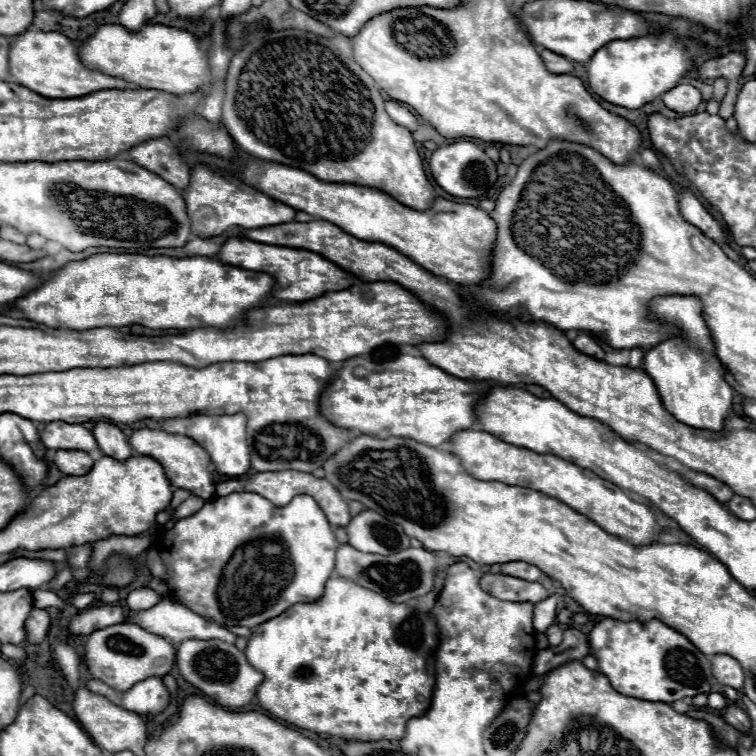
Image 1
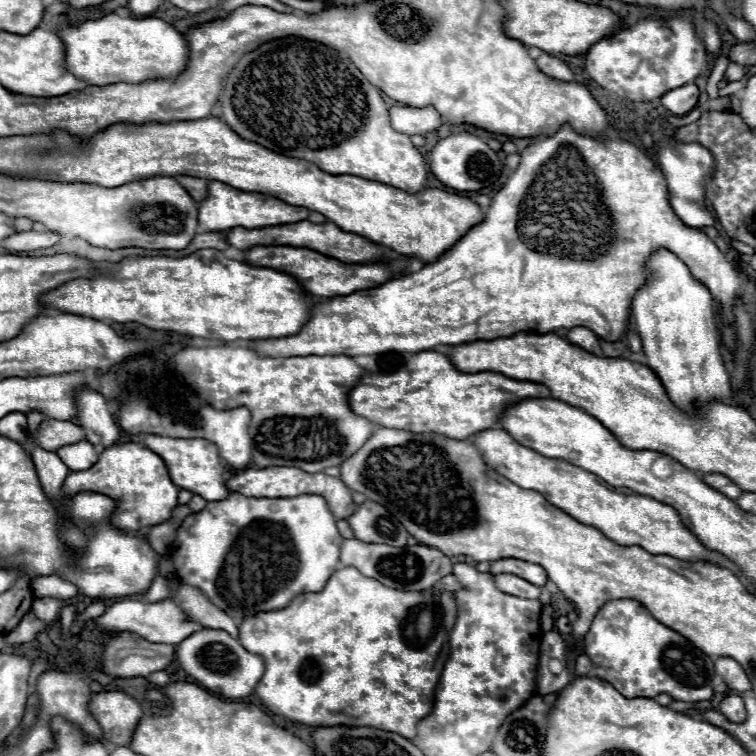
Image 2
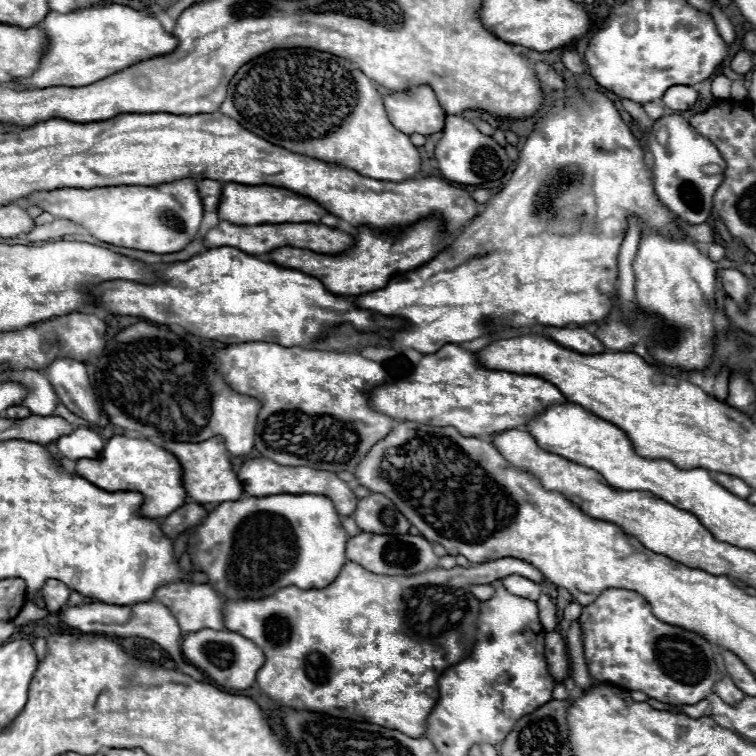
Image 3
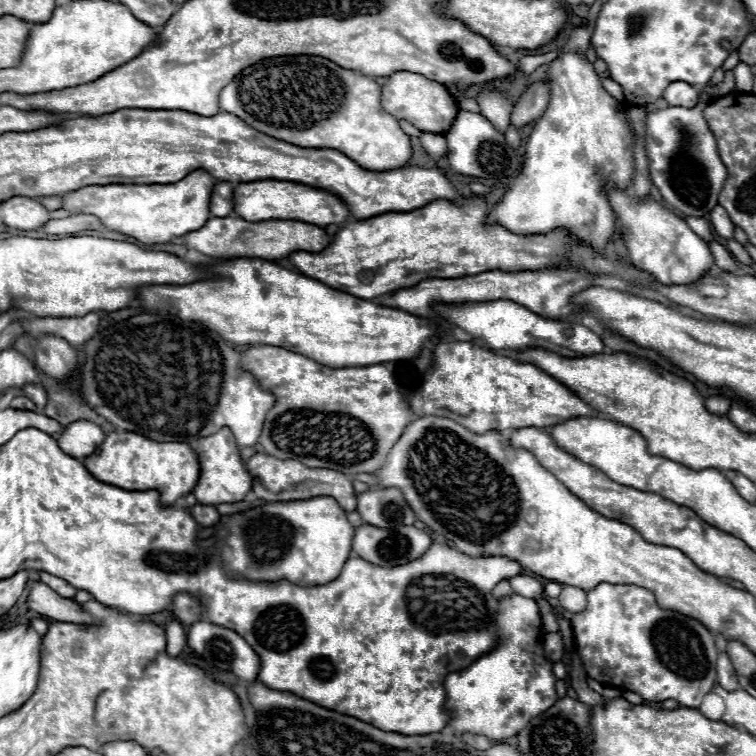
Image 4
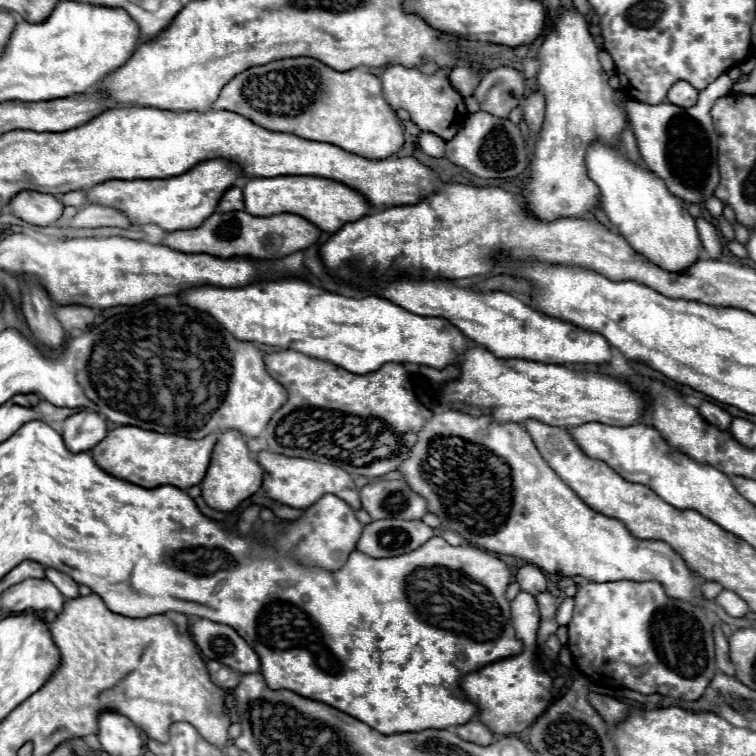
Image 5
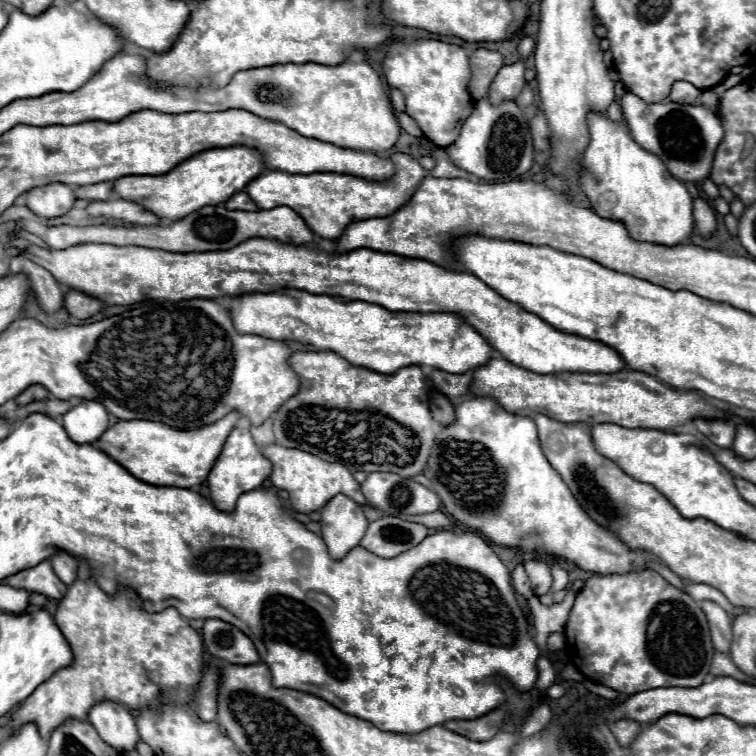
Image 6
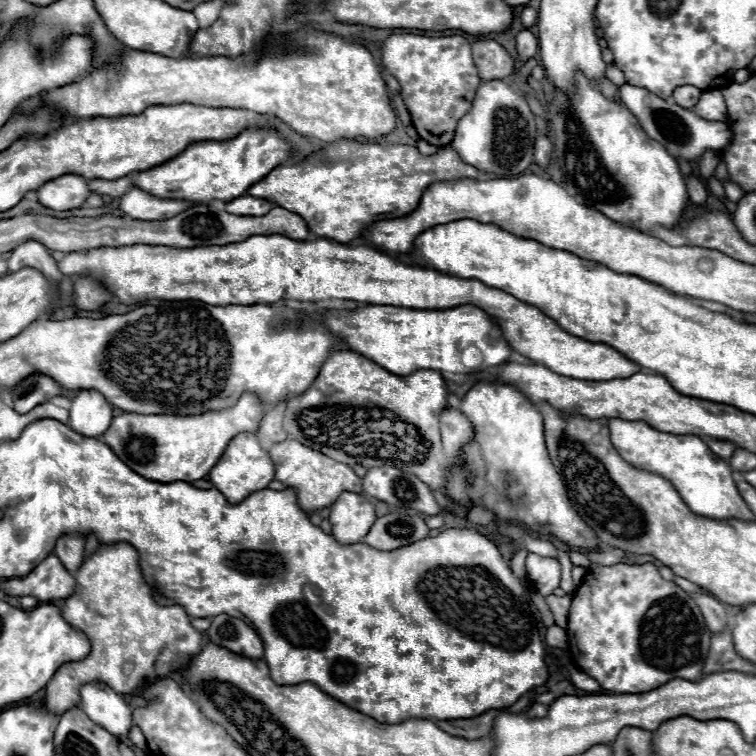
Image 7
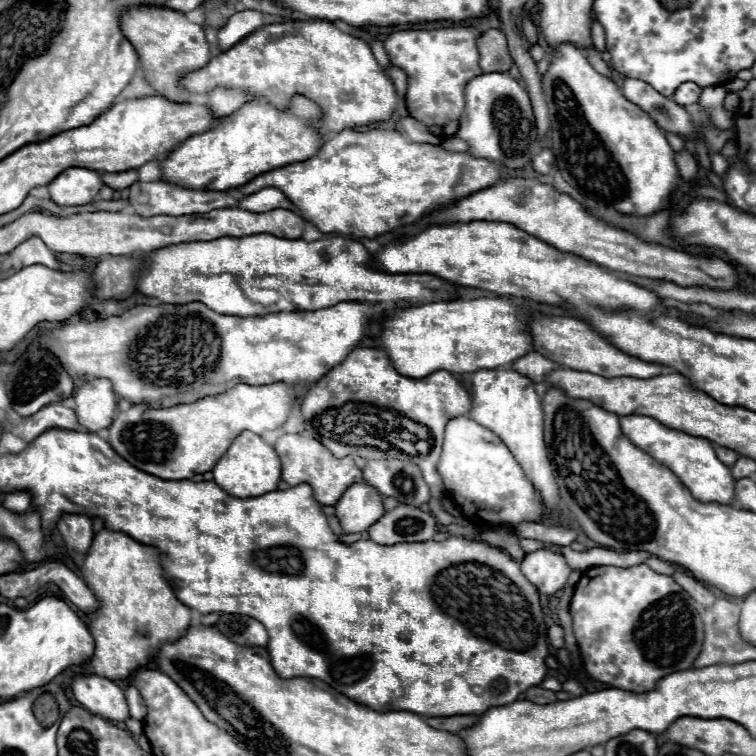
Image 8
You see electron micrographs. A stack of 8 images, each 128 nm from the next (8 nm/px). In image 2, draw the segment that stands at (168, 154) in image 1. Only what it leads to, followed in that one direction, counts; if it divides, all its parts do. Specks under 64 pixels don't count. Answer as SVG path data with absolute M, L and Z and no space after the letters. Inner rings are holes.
M180 176L176 178L188 192L190 196L196 200L196 202L202 202L206 196L208 196L208 182L202 180L202 178L192 178L192 176Z

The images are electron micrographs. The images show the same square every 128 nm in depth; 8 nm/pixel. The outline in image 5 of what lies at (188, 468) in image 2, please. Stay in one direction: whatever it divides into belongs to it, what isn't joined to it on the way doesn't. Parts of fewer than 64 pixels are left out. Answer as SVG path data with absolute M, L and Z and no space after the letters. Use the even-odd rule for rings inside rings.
M226 430L220 434L212 452L208 472L200 482L202 498L210 508L218 512L232 512L242 500L250 498L262 488L262 476L264 468L254 460L254 454L246 446L246 438L238 430Z

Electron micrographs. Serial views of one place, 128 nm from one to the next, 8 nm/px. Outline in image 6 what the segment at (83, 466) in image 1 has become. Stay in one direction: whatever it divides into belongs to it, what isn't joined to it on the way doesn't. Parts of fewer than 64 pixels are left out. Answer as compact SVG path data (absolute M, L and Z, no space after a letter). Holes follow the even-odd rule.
M82 400L62 416L62 424L76 444L92 444L108 428L108 412L96 400Z

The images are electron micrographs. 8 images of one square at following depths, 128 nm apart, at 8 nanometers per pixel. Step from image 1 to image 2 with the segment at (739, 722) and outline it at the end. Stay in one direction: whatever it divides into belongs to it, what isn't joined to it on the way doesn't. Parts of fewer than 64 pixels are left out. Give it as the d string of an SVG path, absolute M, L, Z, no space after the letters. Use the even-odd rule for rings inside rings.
M724 694L724 698L718 704L718 710L732 722L742 722L746 718L744 698L738 694Z

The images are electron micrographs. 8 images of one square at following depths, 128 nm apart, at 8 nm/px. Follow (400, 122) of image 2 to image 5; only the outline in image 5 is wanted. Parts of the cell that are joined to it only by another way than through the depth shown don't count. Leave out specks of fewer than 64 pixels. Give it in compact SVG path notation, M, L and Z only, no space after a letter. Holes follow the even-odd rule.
M400 64L390 66L382 74L384 98L394 110L402 108L402 110L410 112L410 120L422 132L432 132L448 142L456 136L456 132L462 128L462 120L466 120L466 116L468 116L462 94L458 94L448 80L450 72L452 72L452 68L444 68L434 74L424 74L420 68L406 68ZM454 118L456 118L456 128L450 128L454 124Z

